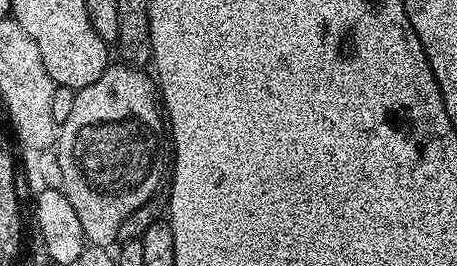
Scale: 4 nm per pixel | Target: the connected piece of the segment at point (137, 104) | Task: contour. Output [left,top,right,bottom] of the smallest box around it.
[57,62,165,249]

